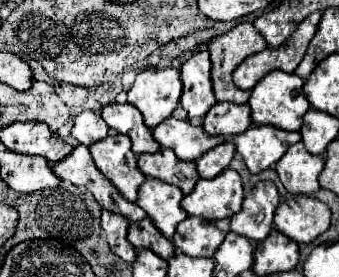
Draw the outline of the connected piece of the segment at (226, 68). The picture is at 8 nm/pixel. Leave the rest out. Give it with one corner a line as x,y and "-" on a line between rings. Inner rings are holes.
241,22
227,34
213,38
207,48
211,52
211,64
213,64
211,80
215,98
219,102
245,104
249,100
249,92
239,90
233,84
231,74
241,64
243,58
267,48
265,38
255,30
251,22

